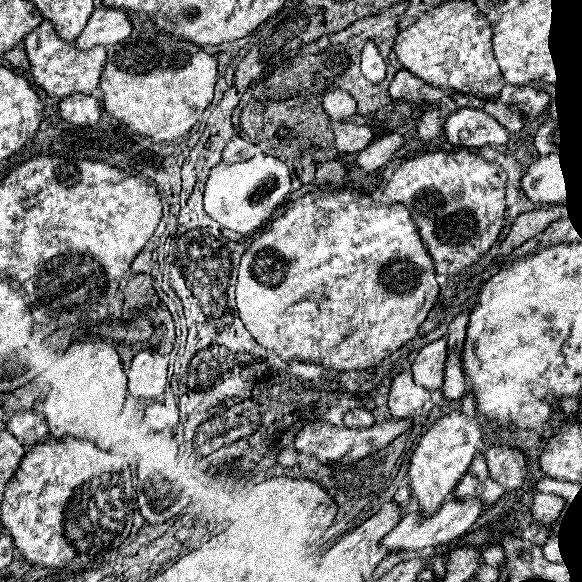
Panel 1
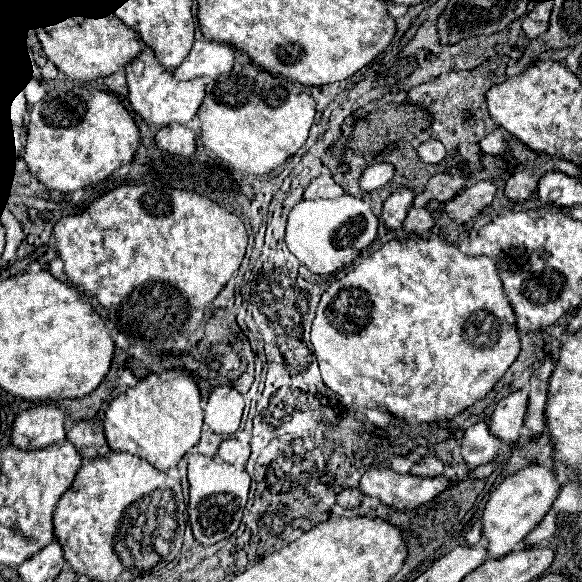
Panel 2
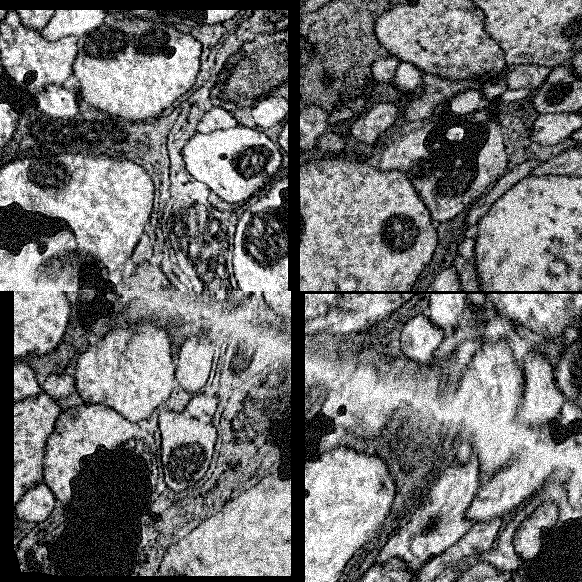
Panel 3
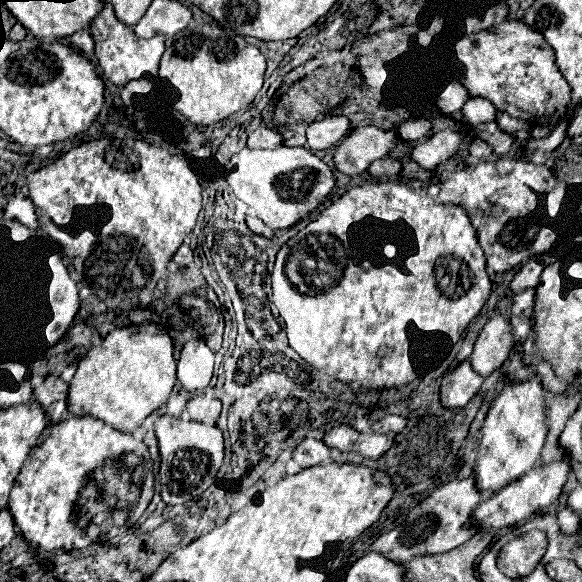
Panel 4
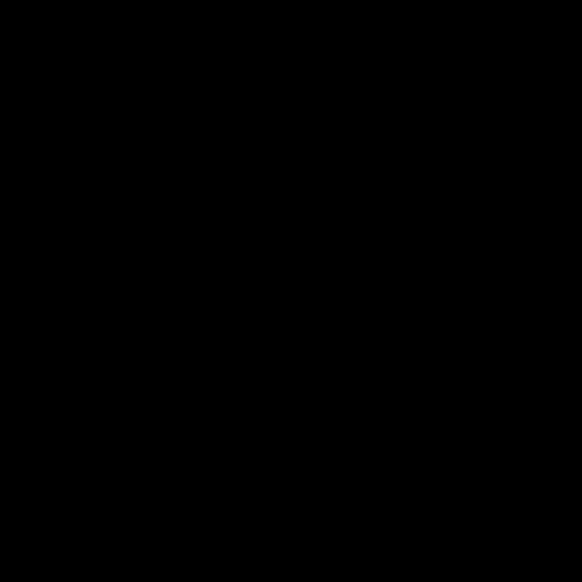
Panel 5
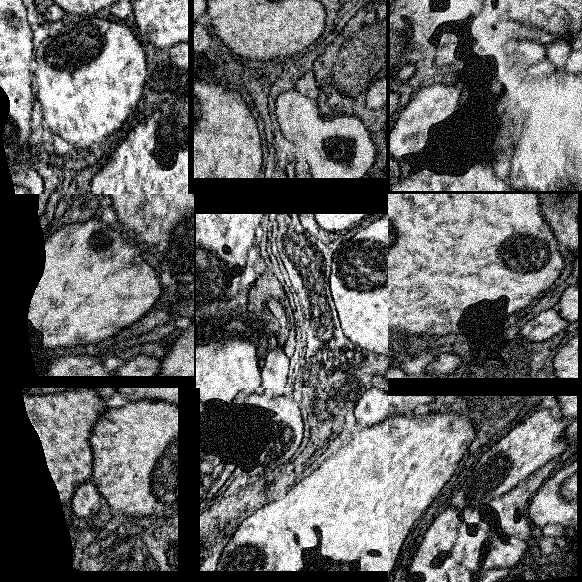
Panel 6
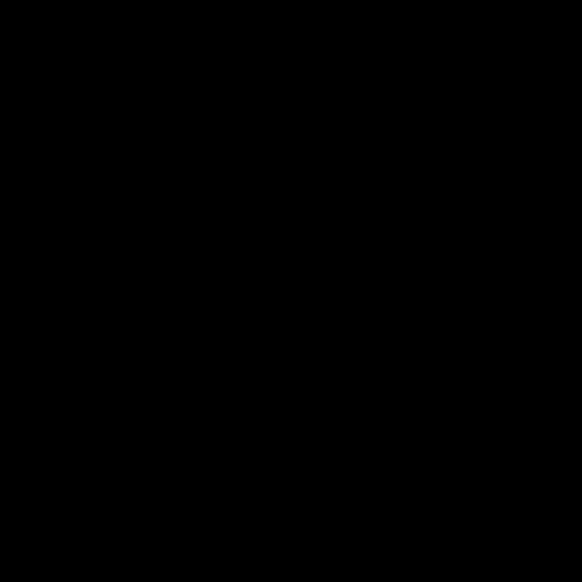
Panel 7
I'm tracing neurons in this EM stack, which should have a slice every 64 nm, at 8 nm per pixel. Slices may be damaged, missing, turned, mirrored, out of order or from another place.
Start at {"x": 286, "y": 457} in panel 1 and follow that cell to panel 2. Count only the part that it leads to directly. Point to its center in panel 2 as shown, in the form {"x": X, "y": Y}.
{"x": 350, "y": 498}

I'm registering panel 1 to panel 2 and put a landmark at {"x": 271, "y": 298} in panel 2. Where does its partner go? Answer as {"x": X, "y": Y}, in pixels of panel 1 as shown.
{"x": 190, "y": 261}

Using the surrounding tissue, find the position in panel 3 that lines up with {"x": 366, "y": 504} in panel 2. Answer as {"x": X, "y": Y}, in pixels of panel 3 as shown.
{"x": 331, "y": 443}

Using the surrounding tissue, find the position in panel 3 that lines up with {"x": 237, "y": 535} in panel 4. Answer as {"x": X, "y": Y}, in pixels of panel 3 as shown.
{"x": 231, "y": 526}

